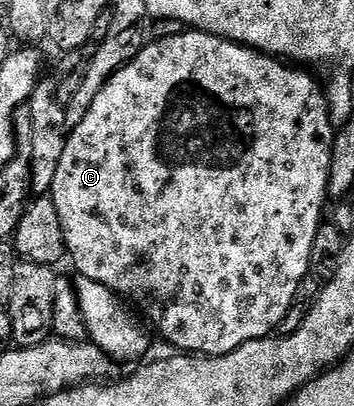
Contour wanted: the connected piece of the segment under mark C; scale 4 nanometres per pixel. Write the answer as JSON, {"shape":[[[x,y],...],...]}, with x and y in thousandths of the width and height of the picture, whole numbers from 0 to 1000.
{"shape":[[[554,71],[427,101],[282,217],[226,305],[195,323],[158,433],[141,446],[136,483],[158,502],[195,643],[209,643],[229,682],[294,700],[359,746],[381,744],[401,761],[398,781],[503,860],[494,865],[619,882],[678,857],[678,847],[766,830],[842,727],[842,702],[876,675],[881,591],[915,544],[910,515],[927,500],[921,466],[946,328],[921,224],[884,180]]]}

